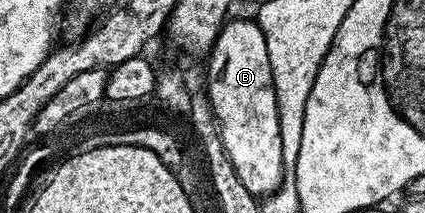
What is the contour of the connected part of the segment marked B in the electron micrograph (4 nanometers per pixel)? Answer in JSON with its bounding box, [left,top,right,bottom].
[206,18,282,196]

